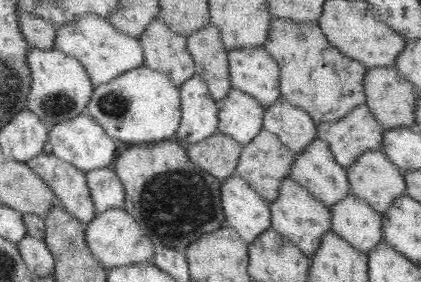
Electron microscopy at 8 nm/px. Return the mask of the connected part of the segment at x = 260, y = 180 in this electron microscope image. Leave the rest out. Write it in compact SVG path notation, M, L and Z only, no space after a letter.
M264 129L251 143L244 144L241 148L235 175L245 179L260 197L269 203L274 201L278 197L278 187L282 185L282 179L290 175L290 167L294 163L295 153L288 150L275 133L270 133Z

